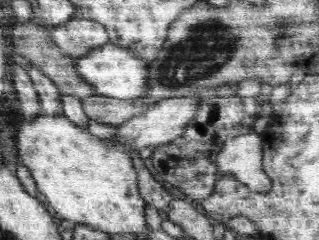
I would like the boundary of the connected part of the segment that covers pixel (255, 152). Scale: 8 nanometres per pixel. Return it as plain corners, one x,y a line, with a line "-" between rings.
254,132
228,139
218,154
218,179
226,173
233,173
252,192
266,193
271,190
272,181
266,176
263,165
262,135

